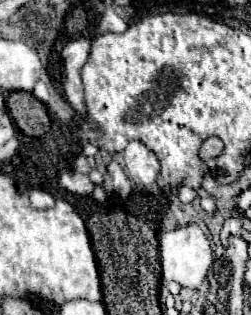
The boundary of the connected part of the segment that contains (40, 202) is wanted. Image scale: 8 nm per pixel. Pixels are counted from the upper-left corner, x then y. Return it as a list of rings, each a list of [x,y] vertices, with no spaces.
[[[30,190],[28,198],[30,198],[30,206],[36,208],[36,210],[44,210],[44,208],[54,206],[54,198],[44,190]]]

